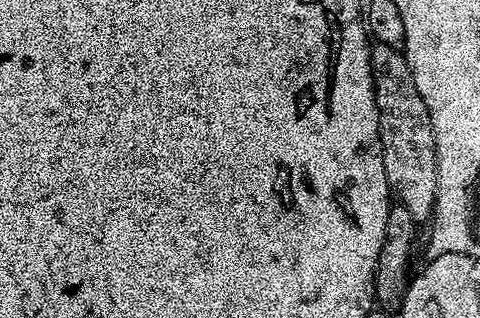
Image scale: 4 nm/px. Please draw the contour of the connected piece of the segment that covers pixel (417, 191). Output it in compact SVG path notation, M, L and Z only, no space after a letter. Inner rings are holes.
M374 42L371 69L379 109L383 169L387 173L390 192L413 219L428 220L433 214L437 180L437 150L429 110L423 105L423 97L419 97L419 89L415 89L415 77L398 48Z

